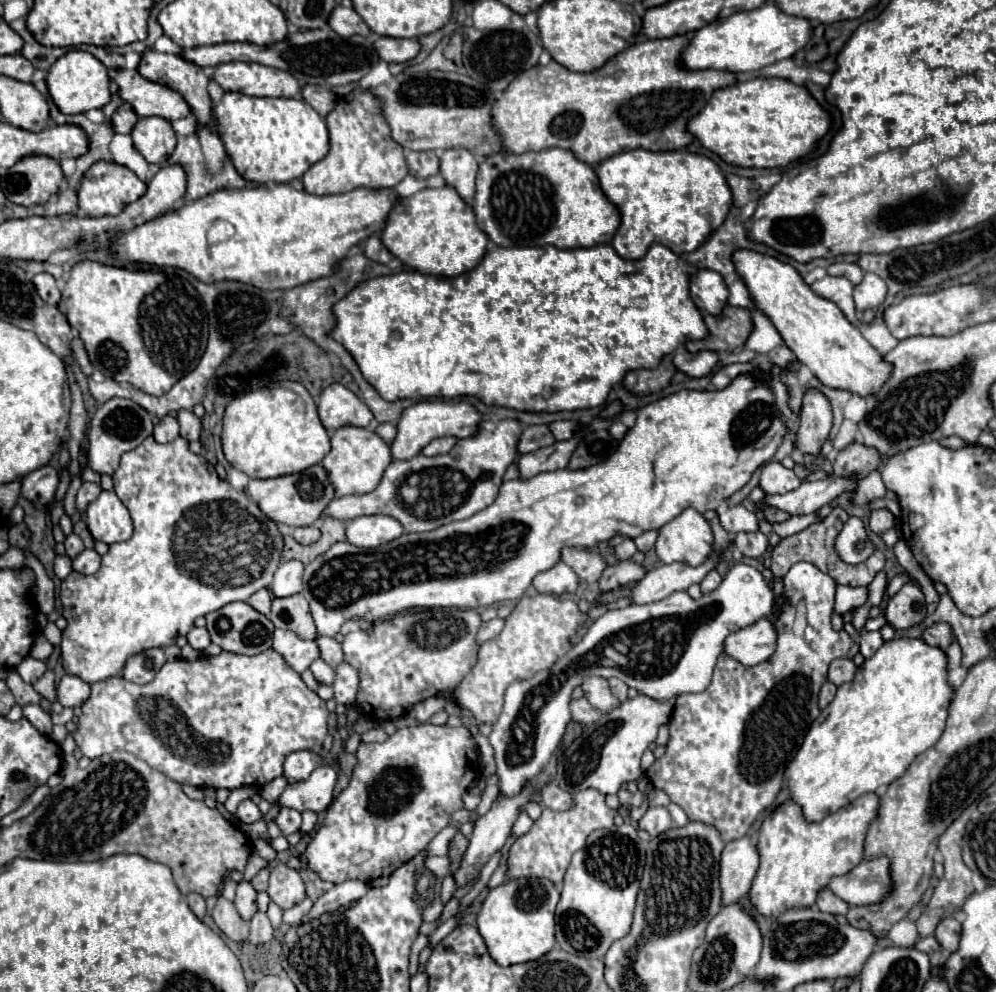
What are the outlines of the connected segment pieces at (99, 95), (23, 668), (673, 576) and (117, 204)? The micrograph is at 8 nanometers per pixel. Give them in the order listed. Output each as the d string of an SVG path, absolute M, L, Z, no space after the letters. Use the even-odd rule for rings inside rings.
M70 50L50 66L46 76L46 86L52 102L62 110L62 114L82 114L92 108L102 108L110 100L110 78L106 66L98 62L90 52Z
M26 656L26 658L16 666L16 670L18 670L18 674L22 676L24 682L34 684L34 682L46 672L46 664L44 664L42 660L36 660L36 658L32 658L32 656Z
M712 554L710 560L706 560L704 564L692 568L684 562L674 562L668 566L660 566L650 570L630 592L630 600L632 604L650 604L650 602L658 602L666 596L670 596L672 592L678 590L688 590L688 586L702 582L702 578L716 568L718 564L718 556Z
M98 160L94 162L78 188L78 206L86 216L116 216L122 212L122 208L130 202L136 202L142 194L146 192L146 184L126 166L120 166L116 162L106 162L106 160Z

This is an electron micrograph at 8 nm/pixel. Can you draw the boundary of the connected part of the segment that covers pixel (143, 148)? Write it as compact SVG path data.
M158 116L140 118L130 136L134 140L134 148L150 164L166 164L176 148L176 134L172 124Z

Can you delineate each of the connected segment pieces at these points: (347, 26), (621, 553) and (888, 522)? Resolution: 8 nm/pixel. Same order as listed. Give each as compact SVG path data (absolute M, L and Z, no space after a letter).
M336 6L334 12L330 14L328 20L330 28L342 36L342 38L350 38L354 34L362 34L362 36L370 36L370 28L362 22L362 18L356 14L356 10L352 8L344 8L344 6Z
M624 538L624 542L614 548L614 554L616 554L618 560L630 560L636 552L638 552L638 548L636 548L632 538Z
M878 508L878 510L870 510L870 518L868 518L868 526L872 532L882 534L886 530L890 530L894 526L894 516L890 510L886 508Z

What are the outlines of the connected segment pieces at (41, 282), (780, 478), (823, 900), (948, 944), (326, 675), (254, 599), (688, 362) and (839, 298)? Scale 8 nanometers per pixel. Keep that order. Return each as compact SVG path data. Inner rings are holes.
M46 272L36 274L36 276L34 276L34 286L36 286L38 294L40 294L48 304L58 304L58 300L60 300L60 290L58 290L56 280L54 280L52 274L46 274Z
M768 462L760 468L760 488L766 494L786 494L796 490L800 484L802 480L780 462Z
M822 888L822 890L818 892L816 906L818 906L822 912L828 912L828 914L846 914L846 910L848 910L848 904L846 904L844 900L840 900L830 888Z
M944 918L934 930L934 938L944 950L954 952L960 940L960 922L956 918Z
M314 660L312 664L310 664L310 670L312 670L312 674L316 676L316 680L318 682L322 682L322 684L332 684L332 680L334 680L334 670L324 662L324 660Z
M264 588L264 590L258 590L256 594L252 594L250 598L248 598L248 604L252 606L252 608L256 608L258 612L262 612L262 614L270 614L270 602L272 602L272 596L270 596L270 592Z
M704 350L698 354L690 354L690 352L674 354L674 366L680 372L686 372L688 376L694 378L708 376L716 364L718 364L718 352L714 350Z
M824 276L822 280L816 280L810 288L818 296L832 300L852 324L860 324L860 320L856 318L856 310L854 310L854 298L852 298L854 286L850 284L850 280L836 278L836 276ZM826 278L830 278L830 280L826 280Z

